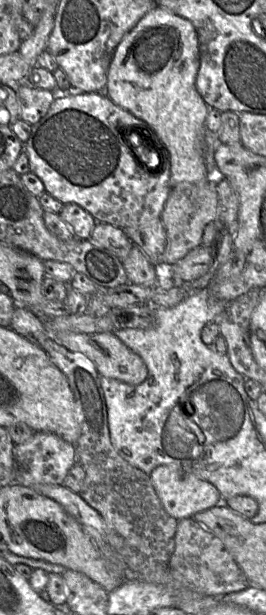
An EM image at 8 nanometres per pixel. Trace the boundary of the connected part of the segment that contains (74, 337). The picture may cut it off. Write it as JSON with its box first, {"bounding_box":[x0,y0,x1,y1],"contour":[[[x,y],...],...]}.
{"bounding_box":[41,317,147,385],"contour":[[[41,317],[41,319],[50,339],[64,345],[72,352],[85,355],[94,363],[100,376],[117,379],[130,385],[139,385],[146,379],[147,366],[141,356],[127,347],[114,332],[81,333],[57,330],[51,326],[51,318]]]}

